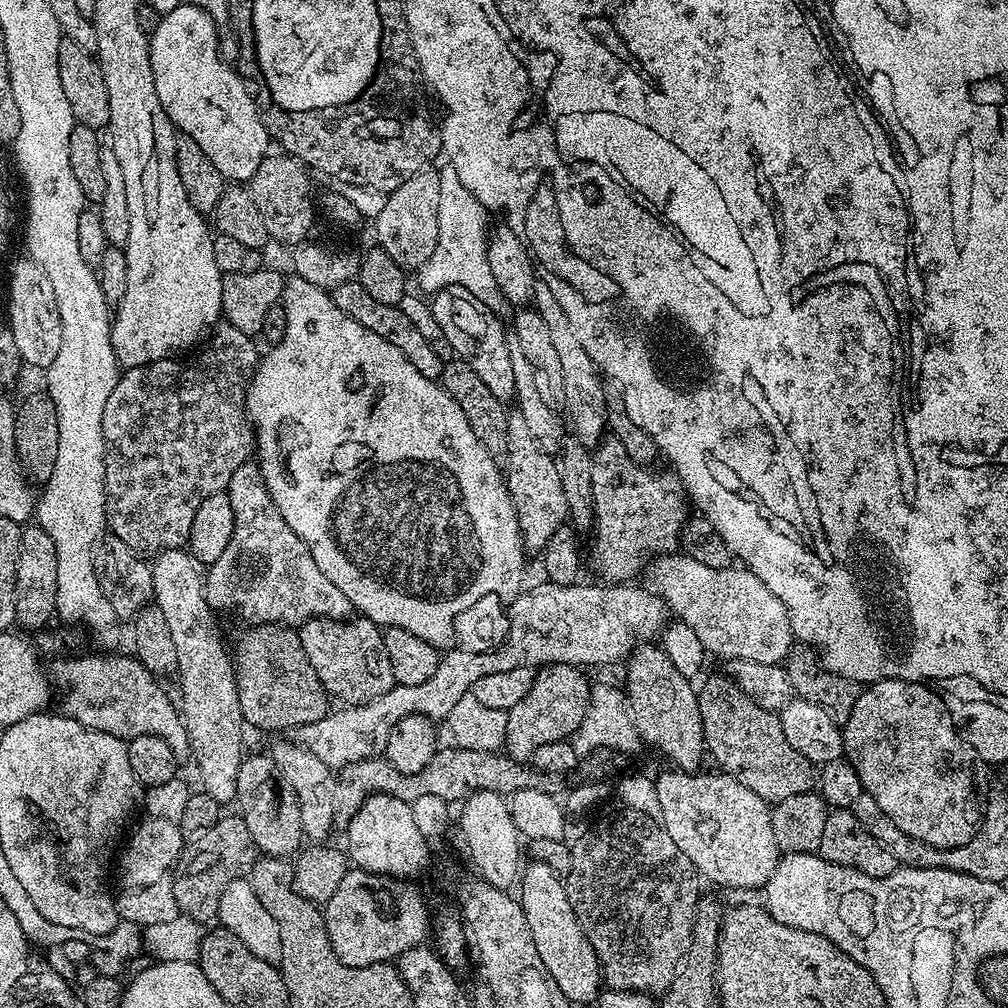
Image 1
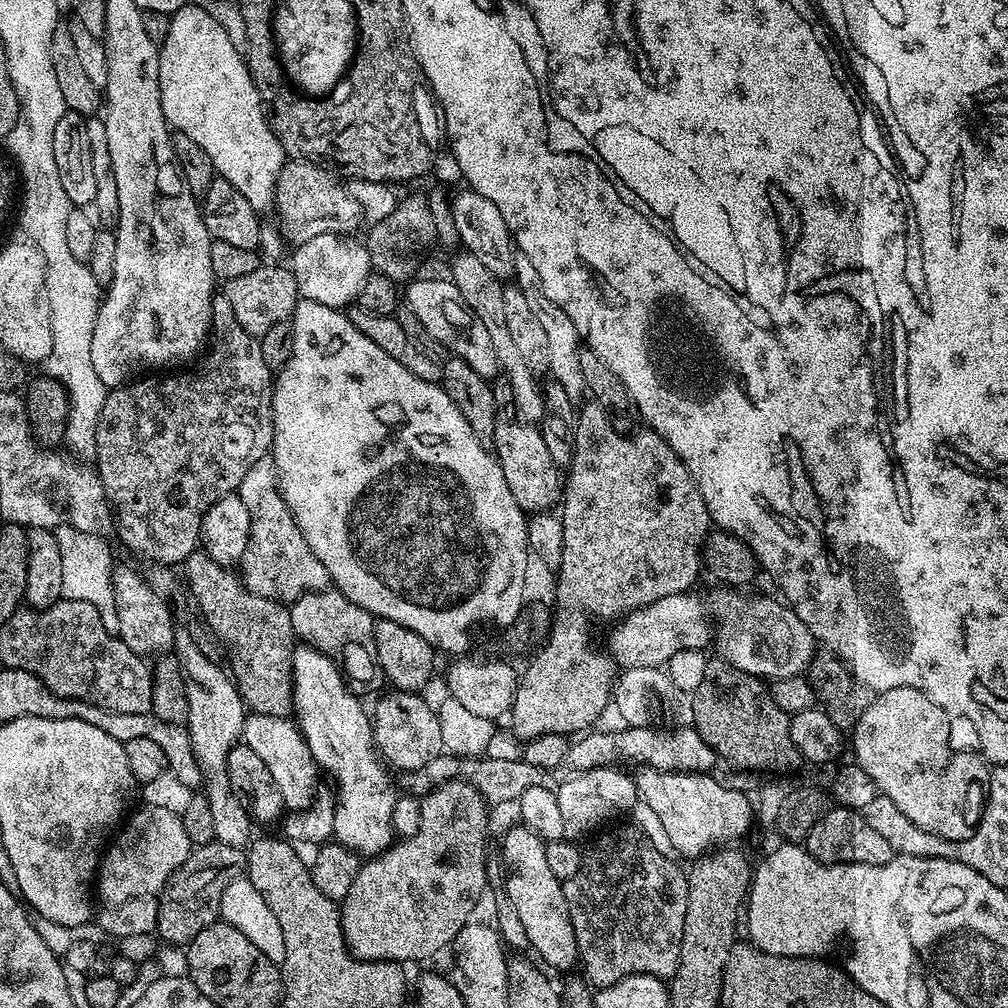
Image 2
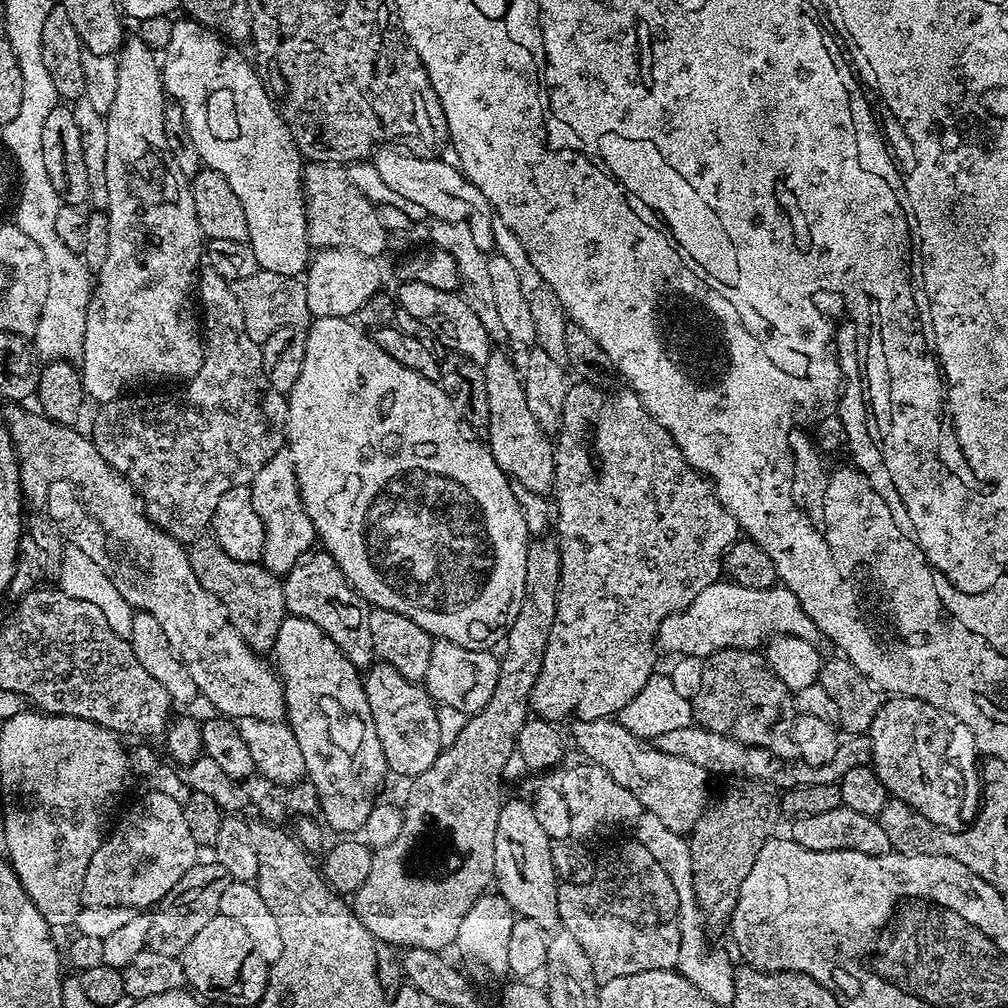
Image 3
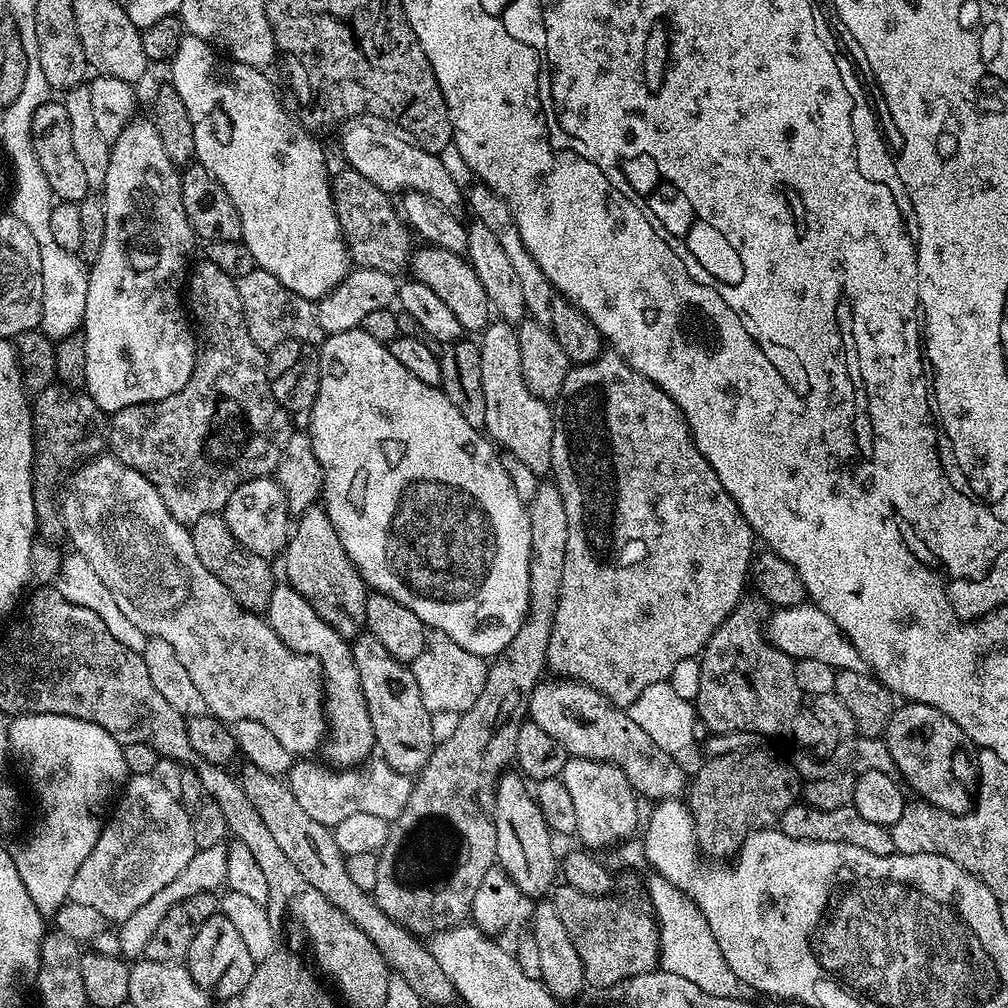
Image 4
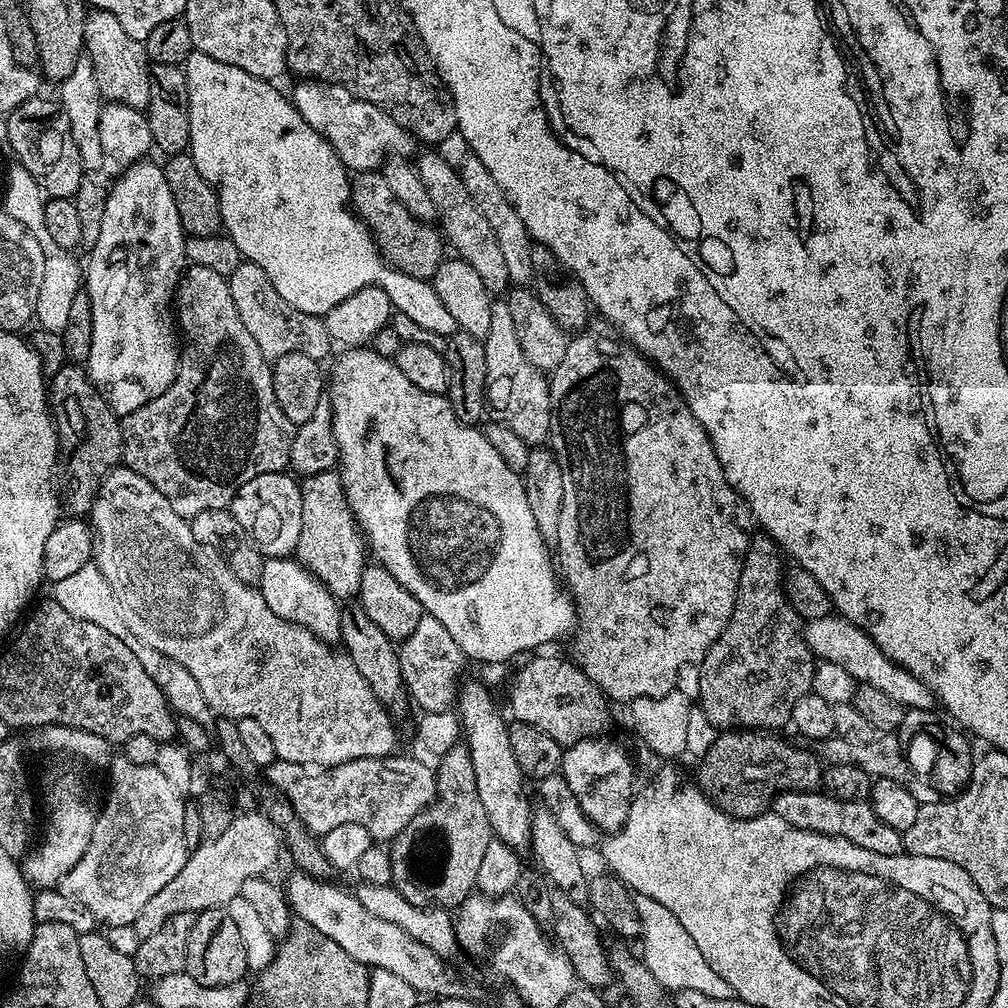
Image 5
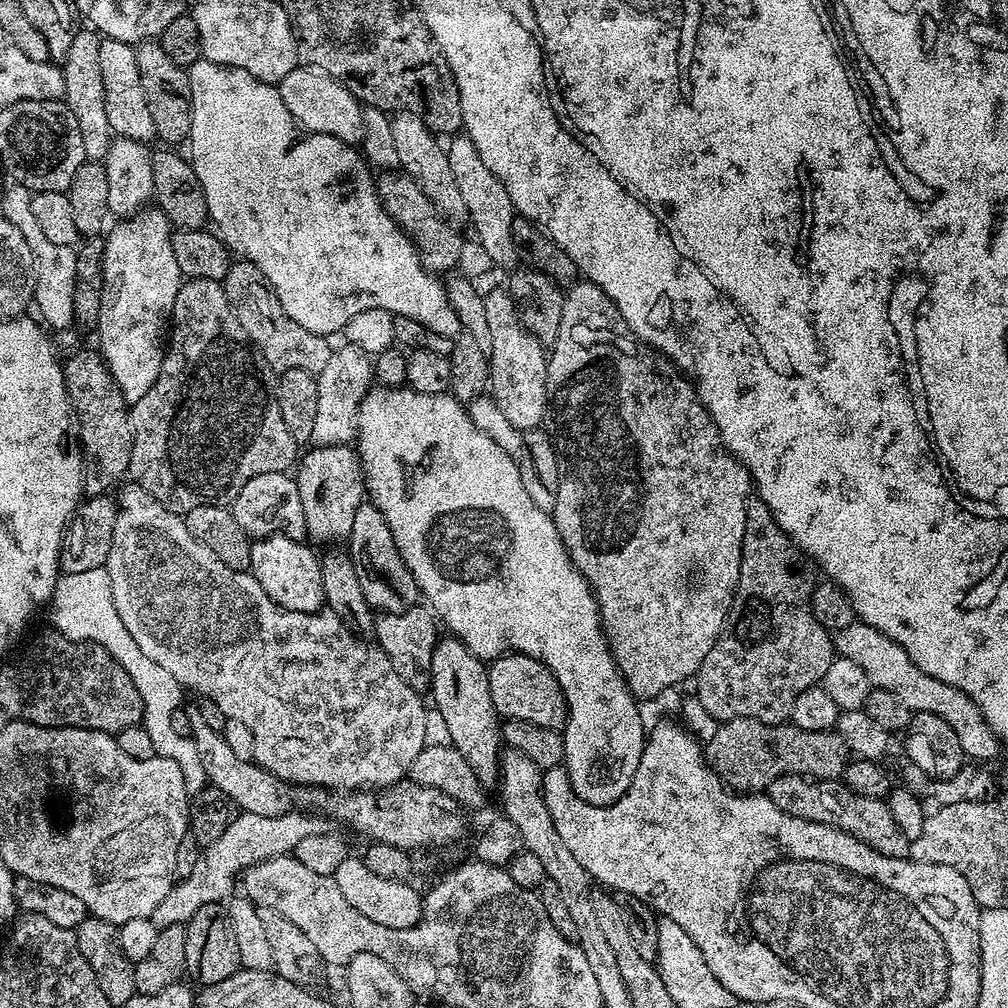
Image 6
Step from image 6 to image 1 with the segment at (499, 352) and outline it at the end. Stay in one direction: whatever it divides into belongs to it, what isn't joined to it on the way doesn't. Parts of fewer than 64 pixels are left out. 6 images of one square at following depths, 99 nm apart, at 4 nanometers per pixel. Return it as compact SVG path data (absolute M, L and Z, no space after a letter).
M519 414L508 417L506 479L508 492L514 502L524 551L528 554L543 553L546 542L554 538L554 532L565 527L568 520L568 503L566 494L562 494L562 481L558 478L558 466L553 453L538 446L534 438L530 438L530 430L526 430L526 422L522 422Z

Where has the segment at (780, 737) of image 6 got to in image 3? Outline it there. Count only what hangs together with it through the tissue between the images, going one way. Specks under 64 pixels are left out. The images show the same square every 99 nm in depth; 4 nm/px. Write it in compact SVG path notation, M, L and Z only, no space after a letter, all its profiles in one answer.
M736 782L733 788L728 788L720 797L713 799L698 818L687 837L690 866L692 867L692 885L704 923L709 929L729 927L732 911L740 897L742 882L746 882L746 874L750 874L750 866L754 866L754 858L762 850L767 840L773 839L776 823L782 820L780 801L775 791L769 790L763 784L751 782Z

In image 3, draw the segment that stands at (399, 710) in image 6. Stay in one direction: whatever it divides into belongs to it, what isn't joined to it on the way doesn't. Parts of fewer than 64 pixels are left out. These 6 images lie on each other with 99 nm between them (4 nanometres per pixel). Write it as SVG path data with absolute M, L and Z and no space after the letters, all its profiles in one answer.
M8 402L3 405L4 416L2 423L8 428L8 433L12 439L12 444L16 448L16 460L20 464L20 490L25 501L28 500L33 504L35 511L41 516L48 516L51 520L61 525L66 533L66 540L71 547L82 550L82 554L90 554L90 562L98 562L98 567L102 570L102 574L106 574L106 578L110 578L110 582L114 582L114 590L118 590L118 594L122 594L122 598L126 598L126 602L137 612L149 612L154 614L155 620L162 625L162 634L166 634L166 638L170 638L170 646L178 655L180 661L186 666L186 670L190 670L190 678L194 678L194 686L197 693L201 697L204 696L213 704L215 711L221 716L235 718L237 721L242 718L262 718L263 720L279 720L283 721L286 716L286 707L284 705L284 685L280 683L280 677L274 671L273 665L268 664L263 655L257 654L248 643L238 634L238 630L234 630L234 626L228 620L228 615L224 609L224 604L214 598L214 594L210 594L202 586L202 582L198 582L198 578L194 578L194 570L190 566L190 558L188 557L185 545L173 538L170 534L166 534L160 528L156 527L148 515L144 513L144 505L140 503L139 496L136 495L136 489L132 487L128 477L115 472L106 461L102 458L102 454L98 454L98 450L93 446L91 439L87 435L84 436L72 426L55 424L53 420L49 420L47 416L39 411L31 412L28 406L20 402Z

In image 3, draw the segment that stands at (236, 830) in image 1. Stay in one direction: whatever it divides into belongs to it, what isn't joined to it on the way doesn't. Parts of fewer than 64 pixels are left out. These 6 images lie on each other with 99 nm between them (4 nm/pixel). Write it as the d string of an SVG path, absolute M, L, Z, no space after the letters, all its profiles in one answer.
M197 862L151 909L147 947L158 954L180 957L186 945L206 927L206 922L220 915L222 890L226 890L229 882L229 874L221 864Z

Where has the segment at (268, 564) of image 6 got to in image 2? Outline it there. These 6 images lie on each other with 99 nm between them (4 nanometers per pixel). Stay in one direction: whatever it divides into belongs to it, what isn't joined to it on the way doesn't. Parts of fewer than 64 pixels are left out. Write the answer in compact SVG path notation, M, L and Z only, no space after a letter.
M300 646L292 653L292 706L294 709L294 716L296 721L296 727L300 729L300 733L304 736L306 746L310 746L310 754L314 754L316 759L317 769L323 770L324 768L328 772L332 772L332 776L336 779L334 781L335 787L338 789L336 792L336 809L334 817L334 830L333 837L335 843L346 846L352 852L359 854L364 858L371 858L379 856L382 852L387 852L394 843L394 831L392 828L391 815L394 814L395 804L398 799L398 788L392 780L388 777L389 769L382 763L381 757L378 755L378 749L374 743L374 737L372 734L372 722L370 719L370 712L360 705L361 697L357 695L355 691L346 683L344 673L339 664L335 660L331 660L324 652L319 652L317 648L309 648L307 646Z

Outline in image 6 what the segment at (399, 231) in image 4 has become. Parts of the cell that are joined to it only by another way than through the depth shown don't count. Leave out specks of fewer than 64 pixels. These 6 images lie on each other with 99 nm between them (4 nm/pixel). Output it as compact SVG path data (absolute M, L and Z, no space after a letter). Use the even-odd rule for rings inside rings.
M384 170L375 177L374 188L378 199L385 212L408 233L409 237L421 249L428 248L426 252L426 267L433 274L453 271L458 262L458 254L462 254L464 240L454 229L449 221L440 214L428 200L416 181L409 175L397 174L392 170ZM380 192L380 193L379 193ZM424 247L424 248L423 248Z

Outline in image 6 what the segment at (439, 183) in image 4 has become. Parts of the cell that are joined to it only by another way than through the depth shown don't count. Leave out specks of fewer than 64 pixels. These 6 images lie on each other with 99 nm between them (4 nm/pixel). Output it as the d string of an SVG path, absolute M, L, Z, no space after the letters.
M307 62L297 63L296 68L290 70L290 74L286 74L286 78L280 80L278 87L282 94L282 102L286 102L286 110L290 110L290 114L303 131L330 134L351 145L355 145L363 137L364 108L360 101L356 99L356 95L344 84L343 80L336 80L330 74L326 74L326 70L322 70L322 66L314 66Z

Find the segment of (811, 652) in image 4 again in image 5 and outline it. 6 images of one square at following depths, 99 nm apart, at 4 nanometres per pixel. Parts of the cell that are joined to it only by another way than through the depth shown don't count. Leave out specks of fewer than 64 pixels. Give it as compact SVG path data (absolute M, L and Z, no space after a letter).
M833 614L826 618L814 618L803 625L804 640L810 646L813 656L817 661L829 660L834 662L834 666L842 666L846 674L850 674L857 684L874 686L877 690L882 690L882 694L890 694L894 702L898 702L906 710L917 708L918 710L933 711L937 707L938 701L934 693L927 688L910 670L895 664L854 622L850 622L844 616Z

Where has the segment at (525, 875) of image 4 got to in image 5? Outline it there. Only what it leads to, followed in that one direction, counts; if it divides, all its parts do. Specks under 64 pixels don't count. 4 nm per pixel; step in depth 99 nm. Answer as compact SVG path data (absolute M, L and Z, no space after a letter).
M468 680L459 685L456 693L454 711L460 717L462 740L470 754L474 766L474 782L478 782L478 798L482 798L482 807L486 809L486 818L490 822L495 839L506 842L506 846L517 850L527 849L532 843L533 805L528 805L528 796L524 793L526 778L514 758L510 746L510 734L506 720L500 717L496 709L496 700L484 684Z

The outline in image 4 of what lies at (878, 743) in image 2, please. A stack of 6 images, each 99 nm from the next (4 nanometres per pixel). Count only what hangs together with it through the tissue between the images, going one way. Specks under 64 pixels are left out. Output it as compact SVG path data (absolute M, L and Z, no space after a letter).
M911 702L901 705L901 708L899 705L893 711L888 729L882 737L890 750L890 758L894 758L899 779L909 789L912 787L916 791L913 793L927 804L938 806L955 816L963 816L972 807L974 796L971 791L968 793L967 786L956 777L956 768L952 765L962 741L960 727L934 706Z

